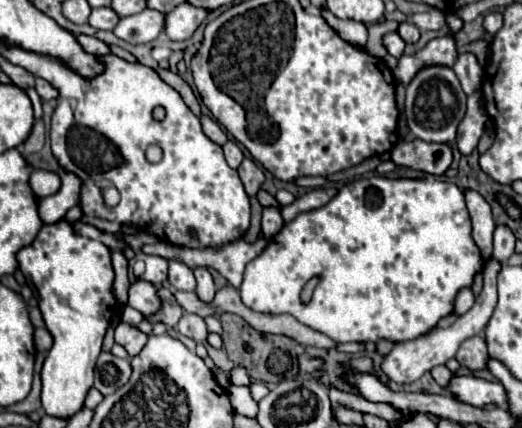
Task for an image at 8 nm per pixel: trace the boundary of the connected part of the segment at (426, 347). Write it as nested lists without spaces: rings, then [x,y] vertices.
[[[494,258],[484,266],[484,272],[482,272],[482,274],[484,274],[484,286],[482,286],[482,292],[480,292],[478,298],[476,298],[476,304],[474,304],[466,314],[462,314],[450,328],[444,328],[444,330],[442,330],[442,328],[434,328],[434,330],[430,330],[426,336],[420,336],[420,338],[416,338],[416,340],[404,342],[404,344],[396,344],[396,346],[392,348],[392,352],[382,360],[380,370],[382,370],[390,380],[394,380],[394,382],[398,382],[398,384],[410,384],[410,382],[418,380],[424,372],[432,370],[434,366],[446,364],[450,358],[454,358],[458,346],[460,346],[466,338],[480,334],[482,328],[484,328],[484,324],[486,324],[488,318],[492,316],[494,306],[496,306],[496,300],[498,300],[498,296],[496,296],[496,276],[498,276],[500,268],[502,268],[502,264],[500,264],[498,260],[494,260]]]

